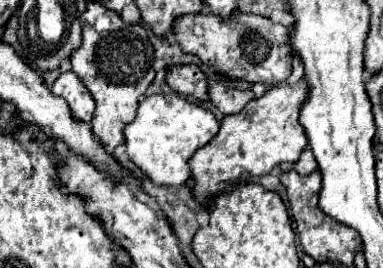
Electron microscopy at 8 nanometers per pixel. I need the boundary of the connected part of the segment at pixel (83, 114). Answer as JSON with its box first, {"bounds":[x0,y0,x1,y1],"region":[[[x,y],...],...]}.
{"bounds":[52,72,94,122],"region":[[[62,72],[52,84],[52,94],[66,100],[70,106],[70,114],[76,122],[90,122],[94,114],[94,98],[86,90],[86,86],[76,78],[74,72]]]}

